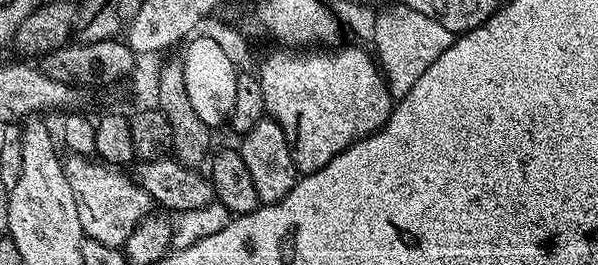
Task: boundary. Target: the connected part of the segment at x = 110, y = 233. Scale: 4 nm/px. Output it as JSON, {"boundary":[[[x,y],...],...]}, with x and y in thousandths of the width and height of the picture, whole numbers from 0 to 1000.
{"boundary":[[[120,581],[107,592],[112,687],[119,687],[119,717],[125,732],[125,777],[132,792],[132,838],[137,879],[159,913],[172,913],[172,928],[207,940],[212,898],[226,868],[226,853],[241,819],[251,811],[253,758],[249,736],[236,713],[234,694],[224,694],[214,660],[206,664],[204,645],[184,642],[177,623],[147,589],[125,589]]]}

